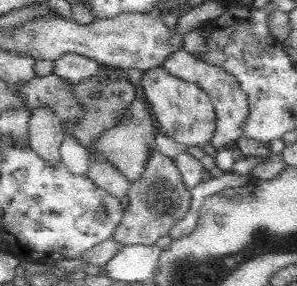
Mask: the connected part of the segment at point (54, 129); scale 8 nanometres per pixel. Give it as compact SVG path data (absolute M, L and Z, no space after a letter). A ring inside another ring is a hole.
M49 106L32 109L28 130L30 149L50 166L59 166L62 162L59 149L65 131L55 112Z

